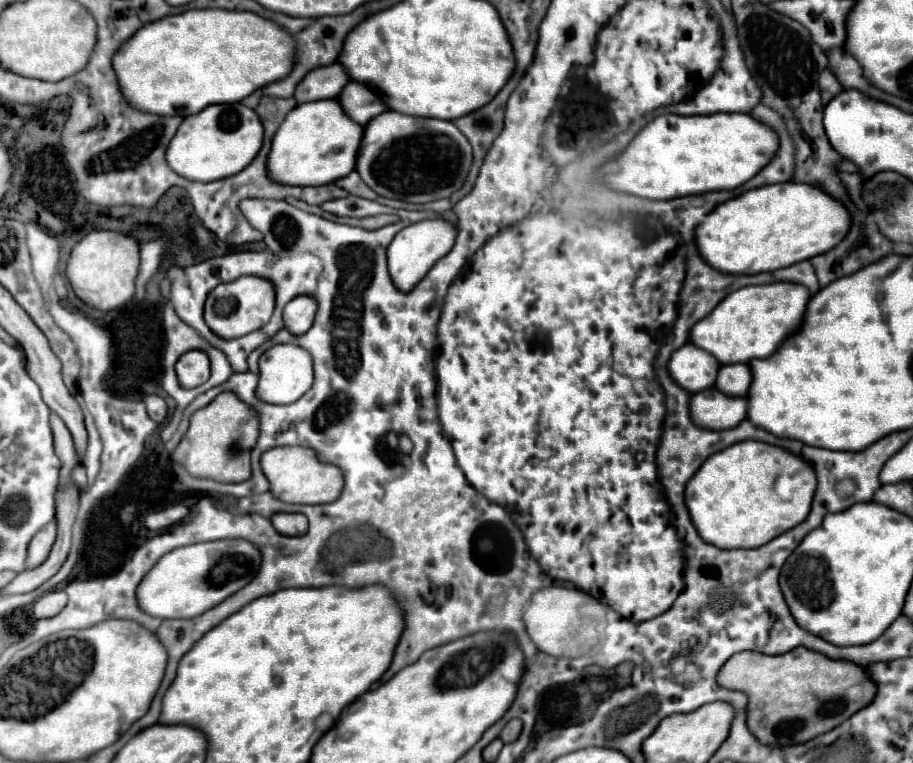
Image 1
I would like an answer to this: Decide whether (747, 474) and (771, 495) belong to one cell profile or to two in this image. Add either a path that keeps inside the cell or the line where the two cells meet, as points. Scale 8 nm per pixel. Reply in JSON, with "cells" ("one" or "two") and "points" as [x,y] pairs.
{"cells":"one","points":[[760,485]]}

